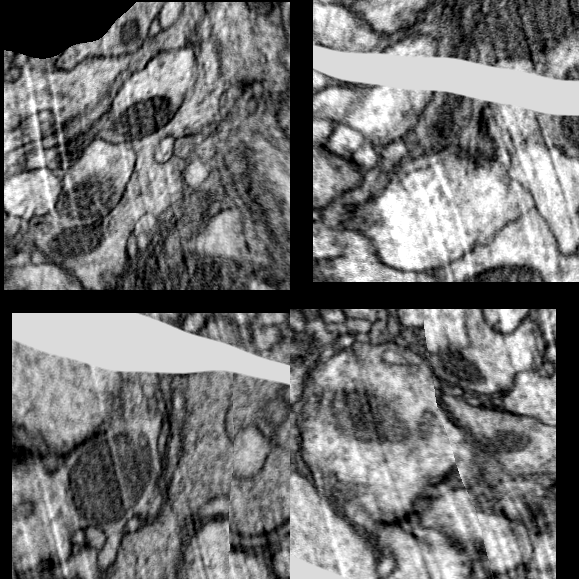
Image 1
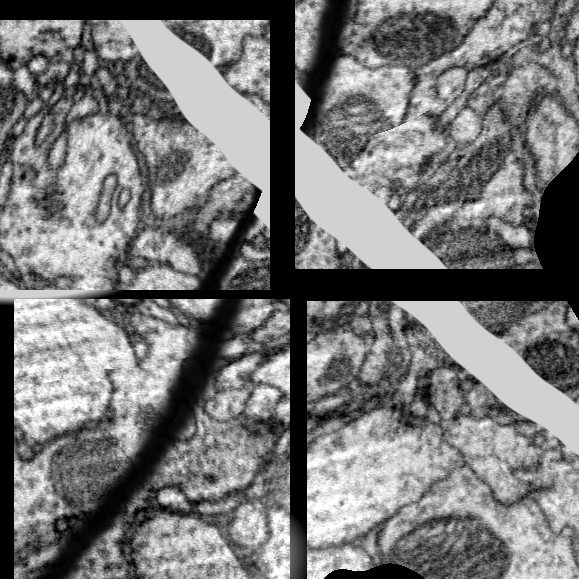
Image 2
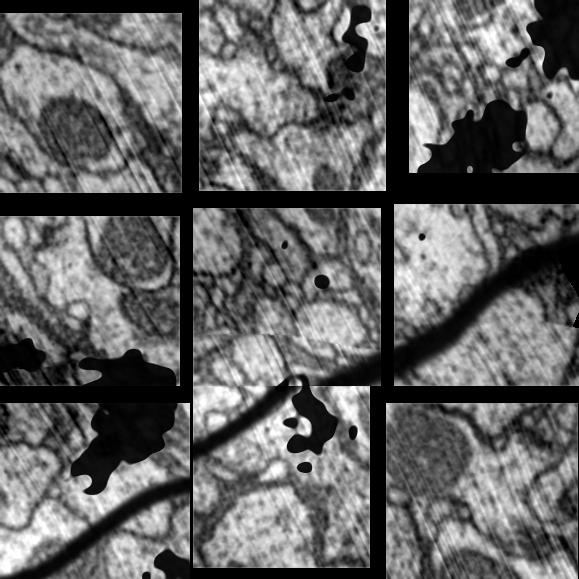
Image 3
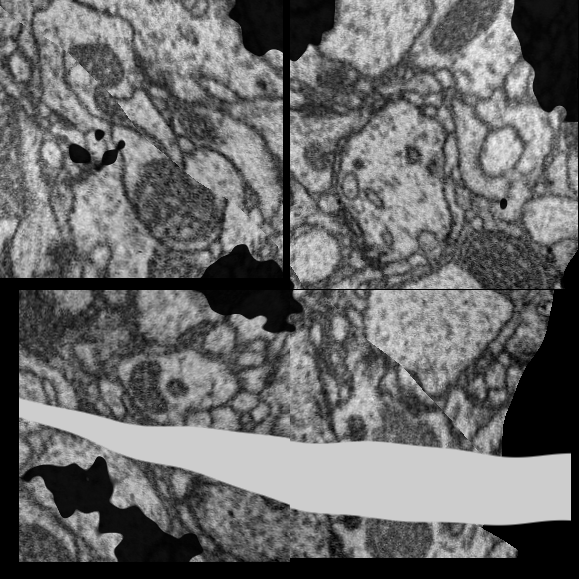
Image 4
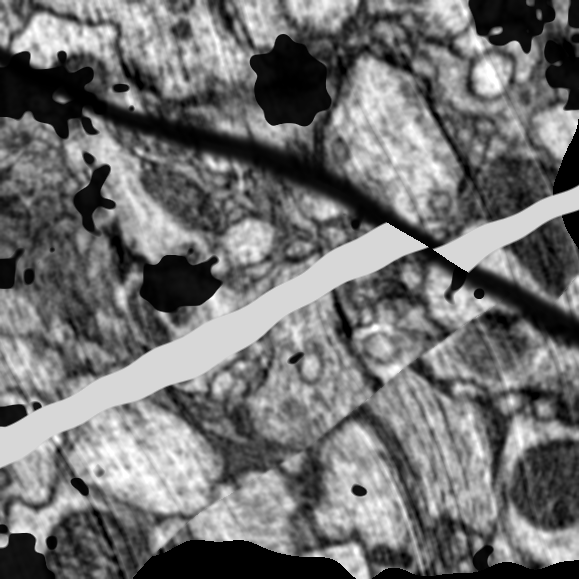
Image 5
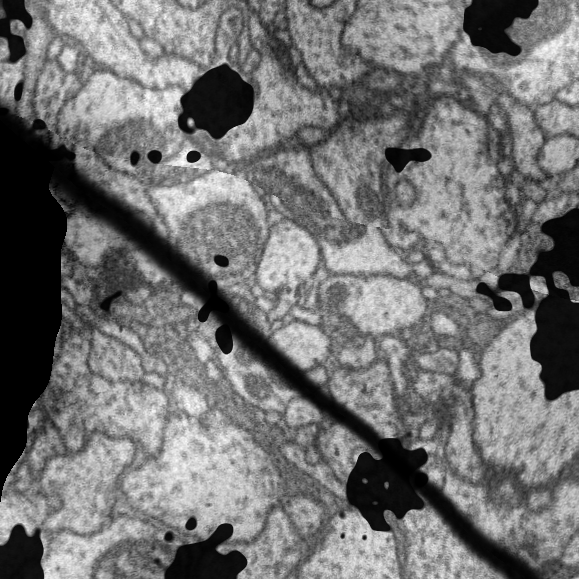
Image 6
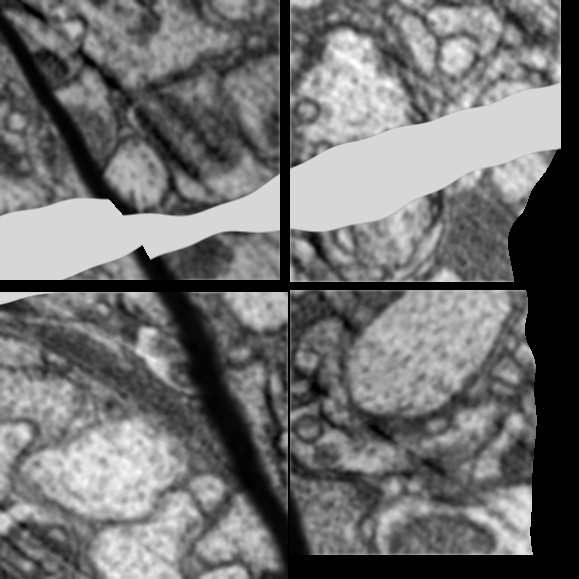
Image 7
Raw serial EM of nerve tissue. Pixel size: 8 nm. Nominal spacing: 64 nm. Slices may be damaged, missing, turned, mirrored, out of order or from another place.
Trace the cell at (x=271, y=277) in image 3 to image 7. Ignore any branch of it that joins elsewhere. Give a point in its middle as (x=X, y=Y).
(x=198, y=137)

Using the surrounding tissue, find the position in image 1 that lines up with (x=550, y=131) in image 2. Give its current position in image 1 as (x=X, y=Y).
(x=275, y=190)

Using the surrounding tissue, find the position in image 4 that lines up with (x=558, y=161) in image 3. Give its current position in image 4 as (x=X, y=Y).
(x=519, y=177)

